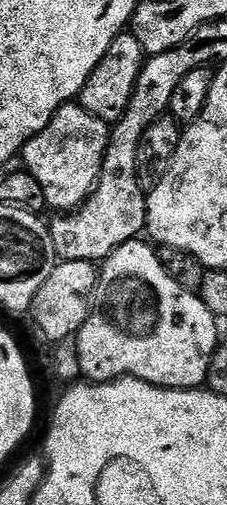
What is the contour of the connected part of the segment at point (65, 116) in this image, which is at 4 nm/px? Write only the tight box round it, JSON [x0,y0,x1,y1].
[20,101,111,212]

